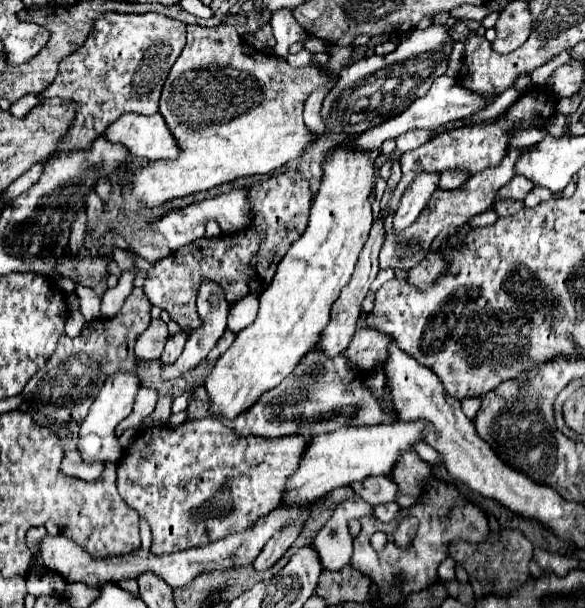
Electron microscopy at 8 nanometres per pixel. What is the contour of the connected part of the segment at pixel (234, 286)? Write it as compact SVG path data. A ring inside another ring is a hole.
M288 169L286 173L272 175L270 179L250 187L248 197L254 217L250 221L250 227L246 227L244 231L236 235L222 235L218 239L198 239L174 251L178 255L172 253L156 263L150 263L142 257L134 257L119 249L114 251L113 260L122 272L137 269L146 273L144 293L150 303L168 311L170 319L174 319L184 333L192 333L202 325L196 313L196 295L204 279L212 279L214 283L218 283L224 289L226 301L230 301L230 305L234 305L248 293L260 295L262 289L270 285L278 261L282 261L290 245L302 235L308 225L312 203L310 193L312 191L308 179L304 179L300 171Z

